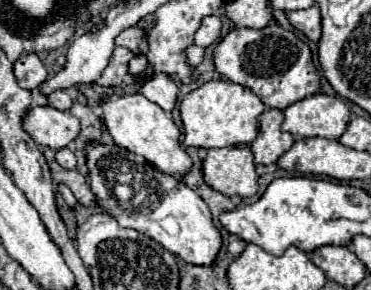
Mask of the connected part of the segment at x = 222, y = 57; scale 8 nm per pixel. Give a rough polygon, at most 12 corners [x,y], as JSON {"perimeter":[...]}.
{"perimeter":[[278,23],[230,31],[220,75],[266,107],[320,93],[310,47]]}

